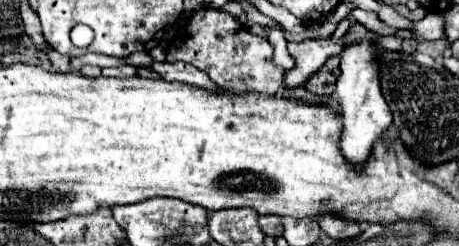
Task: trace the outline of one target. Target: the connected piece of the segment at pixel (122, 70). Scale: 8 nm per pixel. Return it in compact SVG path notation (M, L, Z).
M121 64L117 68L103 68L103 76L121 76L121 78L127 78L127 76L135 76L137 68L135 66L129 66L129 64Z

